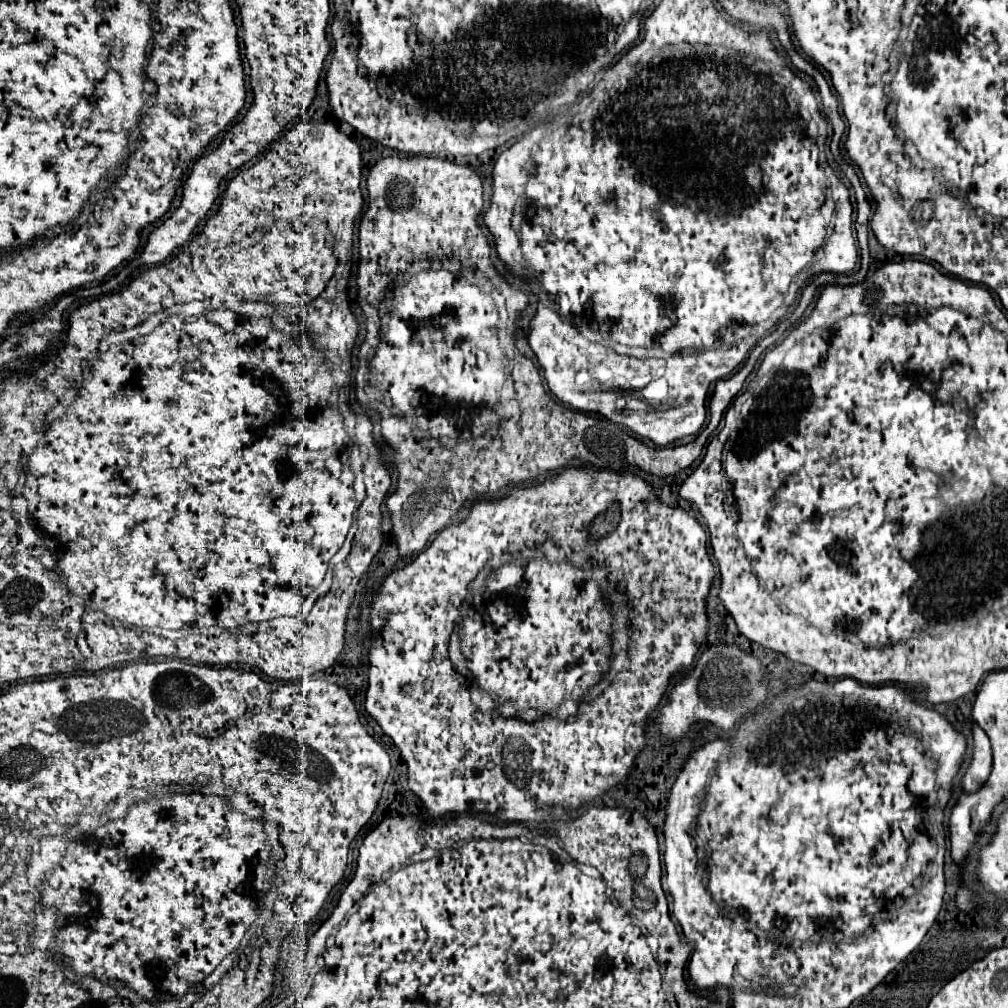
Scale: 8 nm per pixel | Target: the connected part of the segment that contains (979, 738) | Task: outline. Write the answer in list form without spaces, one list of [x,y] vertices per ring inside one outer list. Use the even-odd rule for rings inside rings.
[[[973,724],[971,734],[973,734],[973,756],[971,756],[971,762],[963,774],[963,790],[967,790],[967,792],[981,788],[985,784],[987,776],[991,774],[989,738],[977,724]]]

